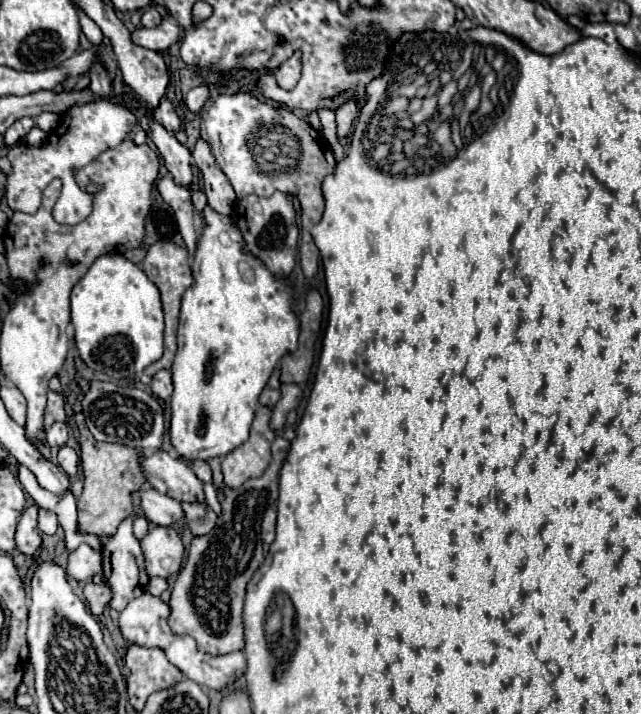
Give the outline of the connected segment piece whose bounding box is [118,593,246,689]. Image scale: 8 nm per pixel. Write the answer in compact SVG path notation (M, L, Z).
M144 593L126 605L126 609L118 617L118 627L128 645L162 649L166 653L166 659L172 665L176 665L184 673L184 677L196 681L204 689L222 689L244 673L246 657L242 651L236 655L210 655L200 652L192 637L175 635L168 627L166 619L168 619L168 605L160 597Z

